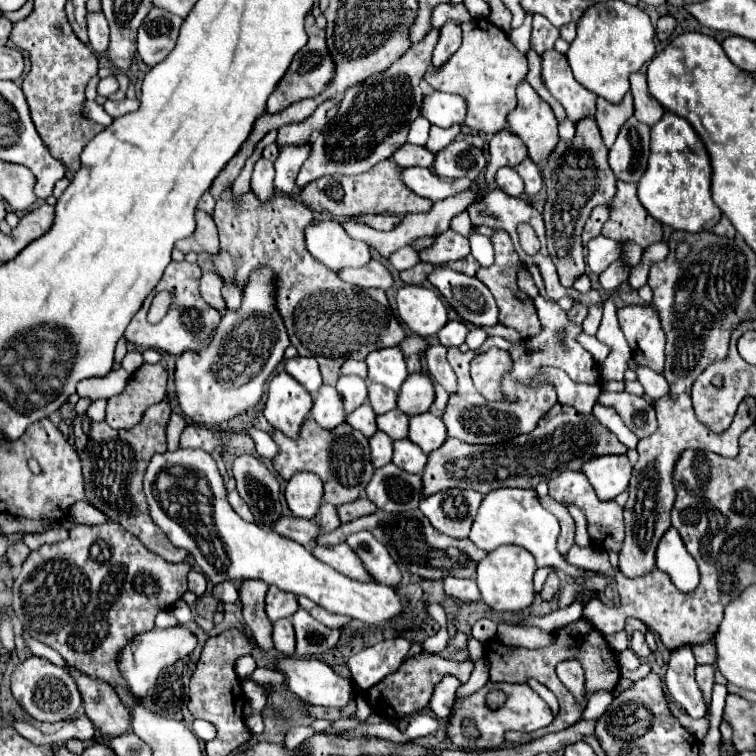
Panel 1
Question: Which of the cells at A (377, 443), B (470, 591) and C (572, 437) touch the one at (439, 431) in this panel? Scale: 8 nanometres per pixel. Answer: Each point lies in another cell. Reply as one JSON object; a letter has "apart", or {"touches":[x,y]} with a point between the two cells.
{"A":"apart","B":"apart","C":{"touches":[438,447]}}

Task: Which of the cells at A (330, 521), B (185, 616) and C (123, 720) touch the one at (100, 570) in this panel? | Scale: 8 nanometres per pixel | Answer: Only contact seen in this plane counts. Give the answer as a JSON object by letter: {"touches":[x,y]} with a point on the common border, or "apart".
{"A":"apart","B":{"touches":[175,603]},"C":{"touches":[89,675]}}

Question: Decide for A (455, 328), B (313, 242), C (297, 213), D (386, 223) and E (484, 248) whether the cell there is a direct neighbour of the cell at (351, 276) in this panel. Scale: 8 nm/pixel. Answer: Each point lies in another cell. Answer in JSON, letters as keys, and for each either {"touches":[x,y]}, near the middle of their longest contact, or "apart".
{"A":"apart","B":{"touches":[354,267]},"C":{"touches":[354,285]},"D":"apart","E":"apart"}

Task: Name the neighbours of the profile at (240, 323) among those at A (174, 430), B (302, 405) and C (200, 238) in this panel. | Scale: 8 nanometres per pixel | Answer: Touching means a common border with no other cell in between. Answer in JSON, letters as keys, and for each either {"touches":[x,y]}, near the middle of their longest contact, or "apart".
{"A":{"touches":[184,416]},"B":{"touches":[268,381]},"C":"apart"}

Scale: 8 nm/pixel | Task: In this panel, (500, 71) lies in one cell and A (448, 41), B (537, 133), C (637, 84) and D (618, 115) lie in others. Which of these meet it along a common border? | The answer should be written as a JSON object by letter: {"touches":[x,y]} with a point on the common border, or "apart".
{"A":{"touches":[454,53]},"B":{"touches":[516,103]},"C":"apart","D":"apart"}

